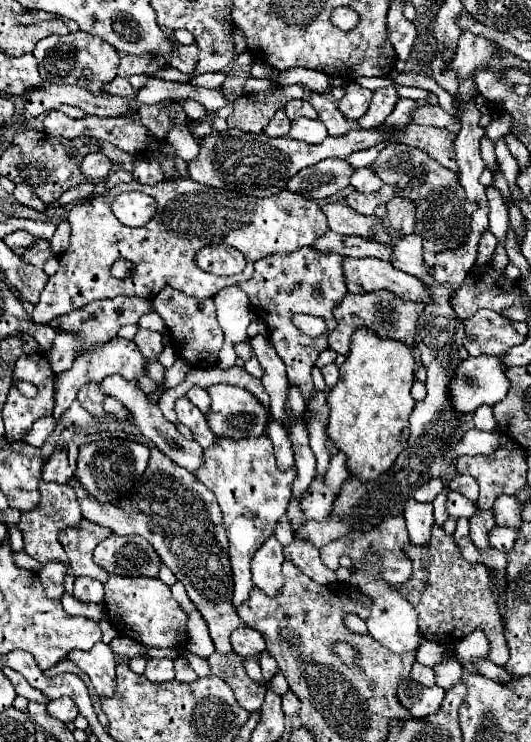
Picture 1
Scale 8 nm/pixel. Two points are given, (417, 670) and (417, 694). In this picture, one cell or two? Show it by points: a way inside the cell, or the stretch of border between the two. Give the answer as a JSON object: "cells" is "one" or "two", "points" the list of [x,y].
{"cells":"two","points":[[411,678],[414,681],[416,681],[416,683],[425,685],[426,687],[431,687],[435,684]]}

